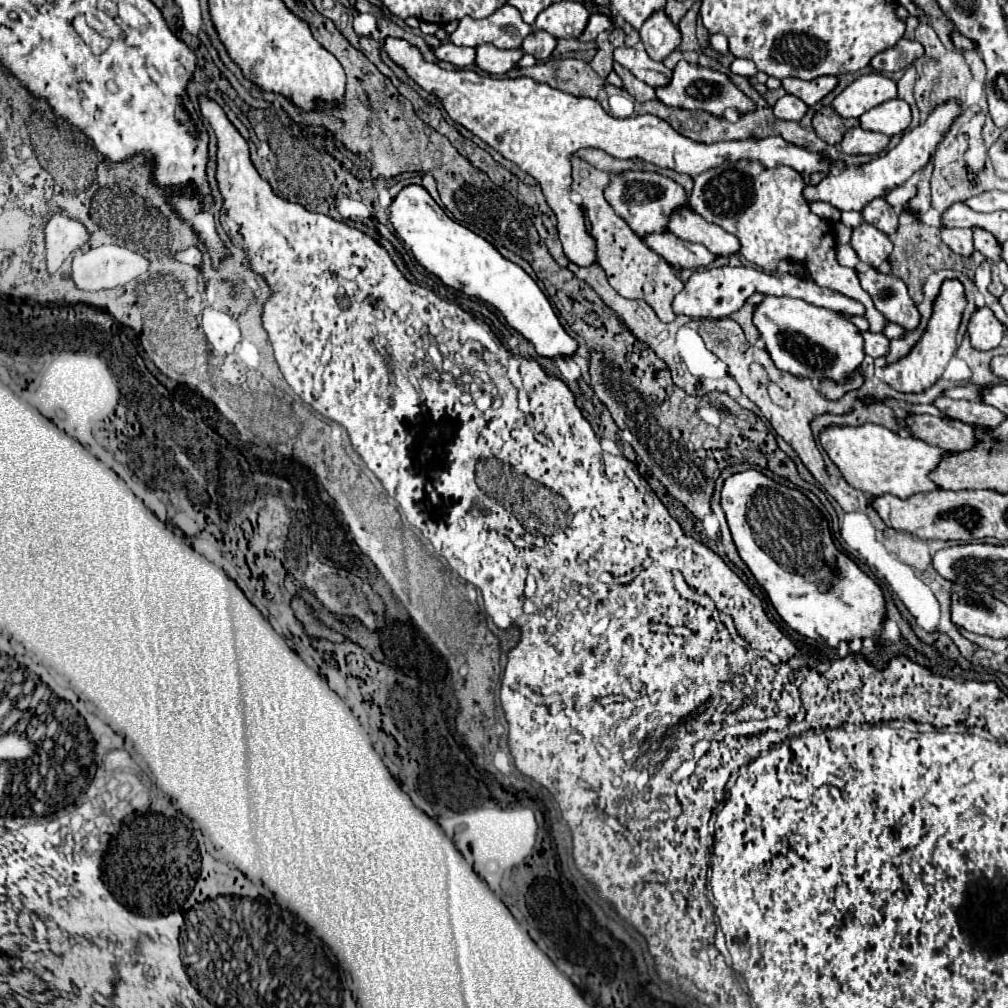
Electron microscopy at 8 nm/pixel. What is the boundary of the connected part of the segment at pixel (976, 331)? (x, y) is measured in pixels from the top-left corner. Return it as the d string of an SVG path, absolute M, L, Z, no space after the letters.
M978 308L968 320L968 336L976 350L992 350L1002 342L1002 322L990 308Z

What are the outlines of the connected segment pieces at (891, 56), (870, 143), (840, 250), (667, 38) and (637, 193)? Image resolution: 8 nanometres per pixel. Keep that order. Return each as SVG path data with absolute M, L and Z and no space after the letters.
M902 38L900 42L896 42L896 46L880 52L876 58L872 58L870 66L876 72L896 72L896 70L904 70L908 68L916 58L924 56L924 46L916 40L906 40Z
M856 126L844 134L840 148L846 154L878 154L886 148L888 140L890 138L882 132L872 132Z
M838 244L836 256L838 256L838 262L840 262L842 266L848 266L848 268L856 268L858 262L860 262L860 258L856 256L856 252L852 250L850 244Z
M656 10L640 28L640 38L646 52L654 60L664 60L682 42L680 28L668 18L664 10Z
M628 170L616 174L606 190L604 196L608 204L614 208L614 212L626 220L626 224L638 234L650 234L650 232L664 232L668 224L668 214L672 212L672 206L686 206L686 194L680 184L674 180L658 174L658 172L642 172L642 170Z

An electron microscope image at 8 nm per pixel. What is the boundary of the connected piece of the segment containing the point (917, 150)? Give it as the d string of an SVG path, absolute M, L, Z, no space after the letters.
M946 100L944 104L938 104L930 116L926 118L924 124L906 130L902 134L902 140L898 142L898 146L894 146L892 150L888 150L886 154L870 160L868 164L862 164L858 168L846 168L840 174L830 174L826 178L822 178L818 184L806 182L802 196L806 202L826 202L838 210L862 210L870 200L884 196L886 192L890 192L892 188L904 184L916 170L920 170L924 164L928 164L930 156L936 152L938 144L944 140L944 136L950 132L954 120L960 116L962 106L958 100Z

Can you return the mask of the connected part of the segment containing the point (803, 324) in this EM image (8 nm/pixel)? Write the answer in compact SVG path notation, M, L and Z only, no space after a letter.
M766 296L754 310L754 326L776 368L800 378L818 376L844 382L848 372L856 370L864 360L864 342L858 328L834 310L818 308L804 300Z

